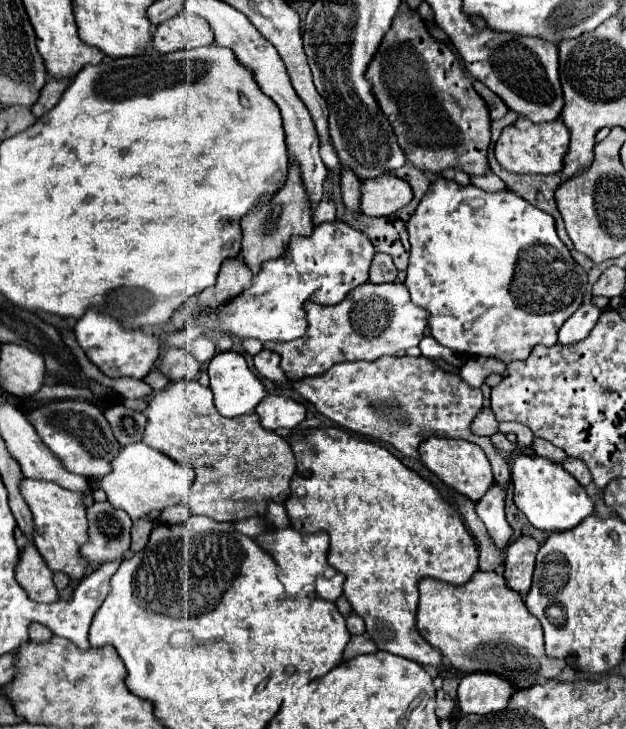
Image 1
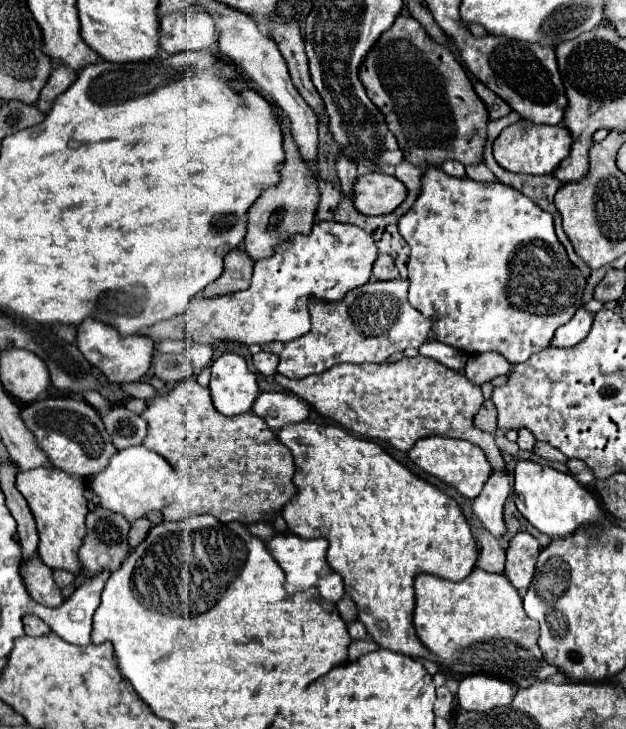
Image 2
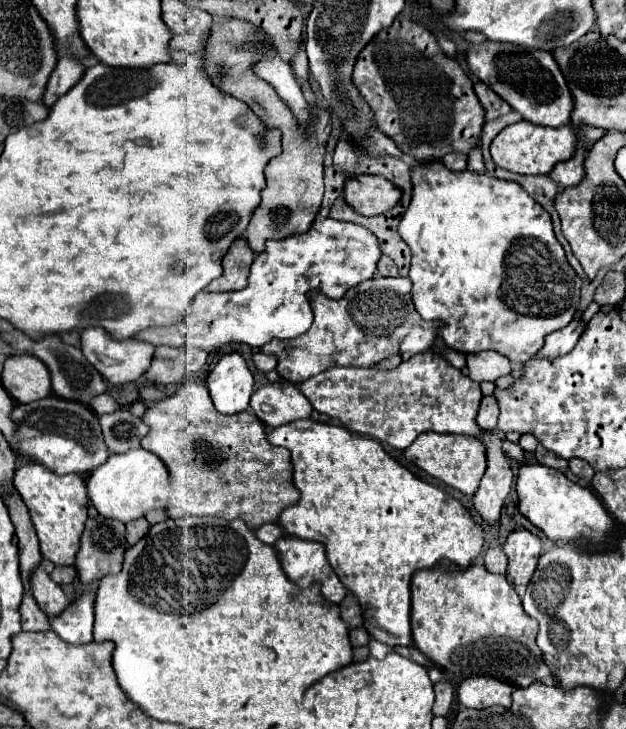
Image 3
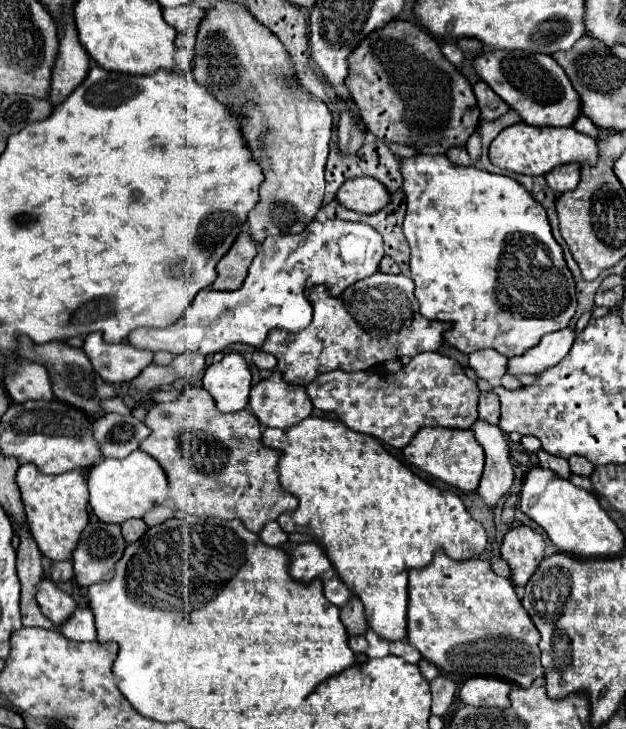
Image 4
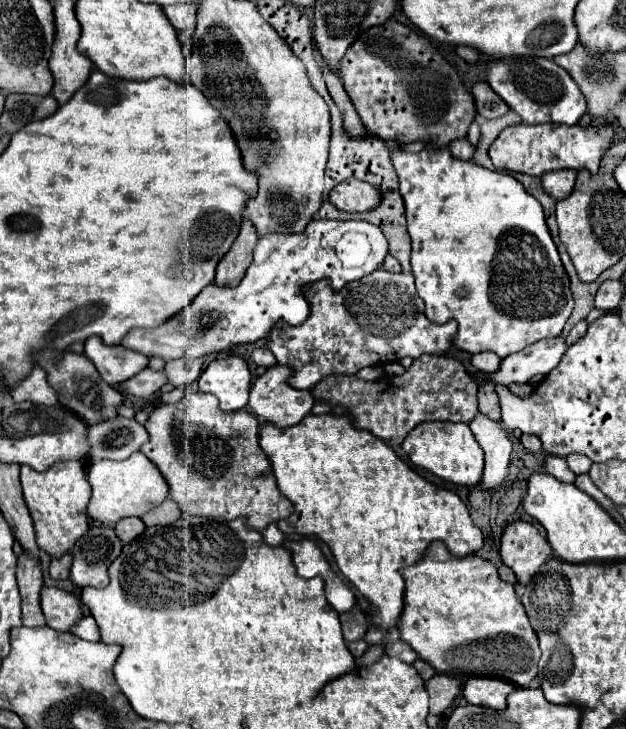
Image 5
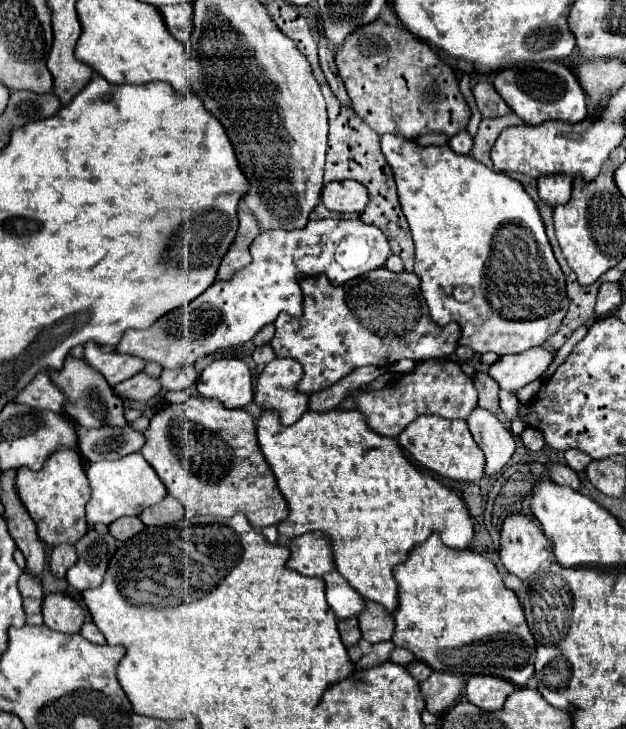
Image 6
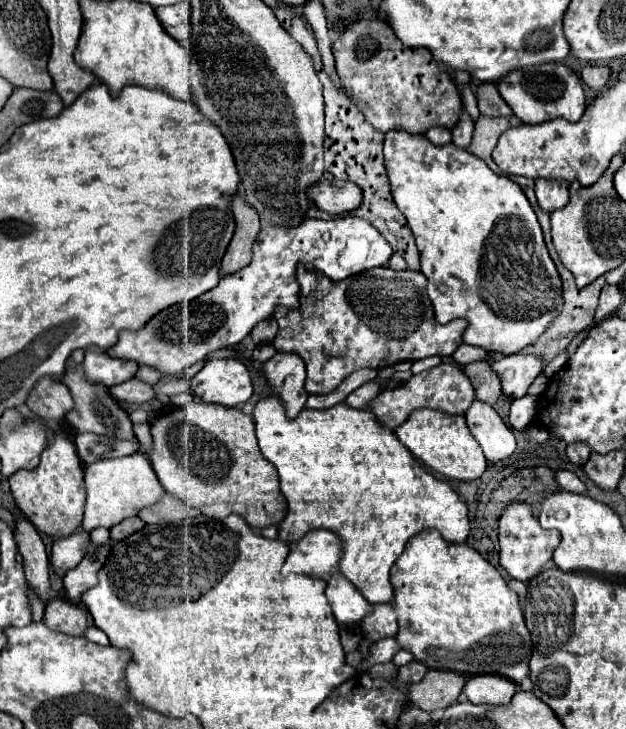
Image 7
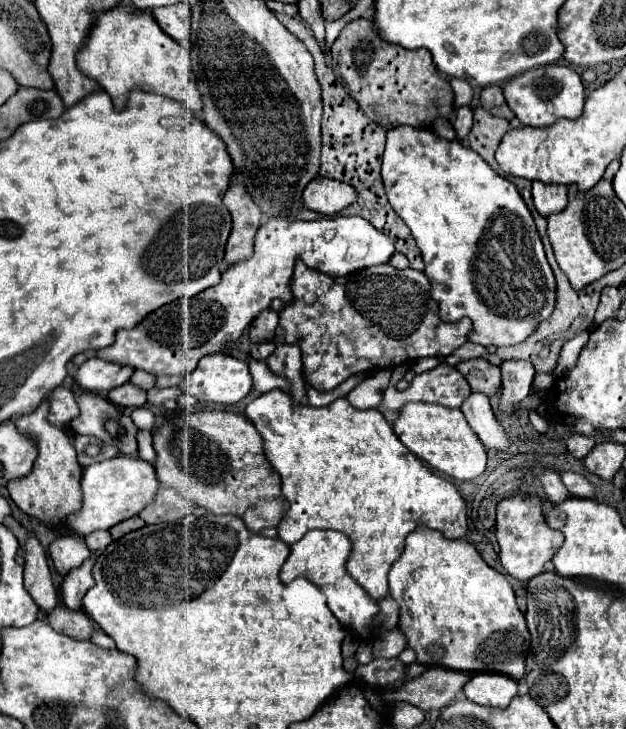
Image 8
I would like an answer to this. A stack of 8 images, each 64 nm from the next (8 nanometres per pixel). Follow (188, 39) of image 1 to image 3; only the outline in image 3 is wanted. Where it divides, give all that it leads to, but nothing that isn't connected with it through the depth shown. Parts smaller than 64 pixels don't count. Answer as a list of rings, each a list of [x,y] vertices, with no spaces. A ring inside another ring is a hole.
[[[180,8],[176,12],[168,10],[162,14],[162,20],[172,32],[170,50],[204,54],[204,46],[210,36],[210,26],[214,22],[208,12],[200,8]]]

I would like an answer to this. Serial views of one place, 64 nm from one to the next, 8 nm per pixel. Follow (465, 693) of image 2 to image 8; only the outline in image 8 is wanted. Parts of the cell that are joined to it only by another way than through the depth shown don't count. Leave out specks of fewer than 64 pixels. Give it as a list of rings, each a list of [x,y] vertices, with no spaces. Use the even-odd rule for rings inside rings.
[[[474,674],[464,686],[464,694],[470,702],[480,706],[496,706],[506,708],[512,698],[518,694],[516,680],[504,674]]]

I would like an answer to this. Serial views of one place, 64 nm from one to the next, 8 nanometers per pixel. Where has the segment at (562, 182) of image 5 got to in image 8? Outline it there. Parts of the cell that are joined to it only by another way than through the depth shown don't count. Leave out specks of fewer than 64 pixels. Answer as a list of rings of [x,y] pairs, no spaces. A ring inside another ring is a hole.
[[[534,182],[532,184],[532,198],[534,198],[534,204],[542,216],[550,216],[550,214],[560,212],[568,202],[566,186],[560,186],[560,184]]]

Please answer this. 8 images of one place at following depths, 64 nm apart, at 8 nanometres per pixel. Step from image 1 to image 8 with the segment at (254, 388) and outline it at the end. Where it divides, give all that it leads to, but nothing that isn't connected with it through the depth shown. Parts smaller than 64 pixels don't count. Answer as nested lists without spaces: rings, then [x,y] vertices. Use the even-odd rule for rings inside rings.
[[[210,354],[198,362],[198,368],[188,374],[182,384],[182,390],[200,402],[236,404],[252,390],[252,376],[244,360],[226,354]]]

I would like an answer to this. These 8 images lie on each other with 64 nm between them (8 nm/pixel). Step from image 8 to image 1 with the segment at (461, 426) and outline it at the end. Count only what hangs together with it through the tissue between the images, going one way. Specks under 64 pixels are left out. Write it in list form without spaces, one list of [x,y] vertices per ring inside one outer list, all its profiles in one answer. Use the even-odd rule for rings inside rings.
[[[428,438],[420,444],[420,460],[450,488],[468,496],[470,500],[478,502],[486,492],[488,486],[494,484],[492,480],[492,466],[484,456],[484,450],[468,440],[448,440],[448,438]]]

